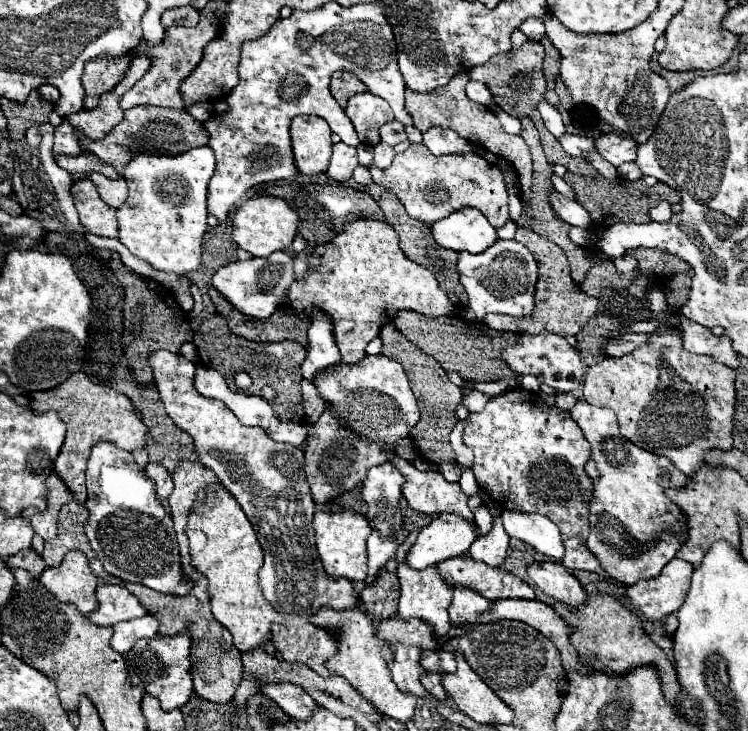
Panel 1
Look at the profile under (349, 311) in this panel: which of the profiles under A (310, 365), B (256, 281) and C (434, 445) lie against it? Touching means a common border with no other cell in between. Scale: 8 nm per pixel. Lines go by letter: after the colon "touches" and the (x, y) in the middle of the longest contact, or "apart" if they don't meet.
A: touches (331, 330)
B: touches (287, 290)
C: touches (382, 326)

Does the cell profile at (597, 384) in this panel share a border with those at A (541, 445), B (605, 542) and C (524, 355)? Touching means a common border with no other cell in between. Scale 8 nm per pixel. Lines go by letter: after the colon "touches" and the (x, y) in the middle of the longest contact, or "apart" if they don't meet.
A: apart
B: touches (632, 441)
C: touches (584, 375)

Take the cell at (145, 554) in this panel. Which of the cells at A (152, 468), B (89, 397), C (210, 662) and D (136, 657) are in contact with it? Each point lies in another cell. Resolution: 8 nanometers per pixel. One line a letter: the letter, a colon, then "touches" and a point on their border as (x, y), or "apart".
A: touches (154, 484)
B: touches (88, 457)
C: touches (160, 591)
D: apart

